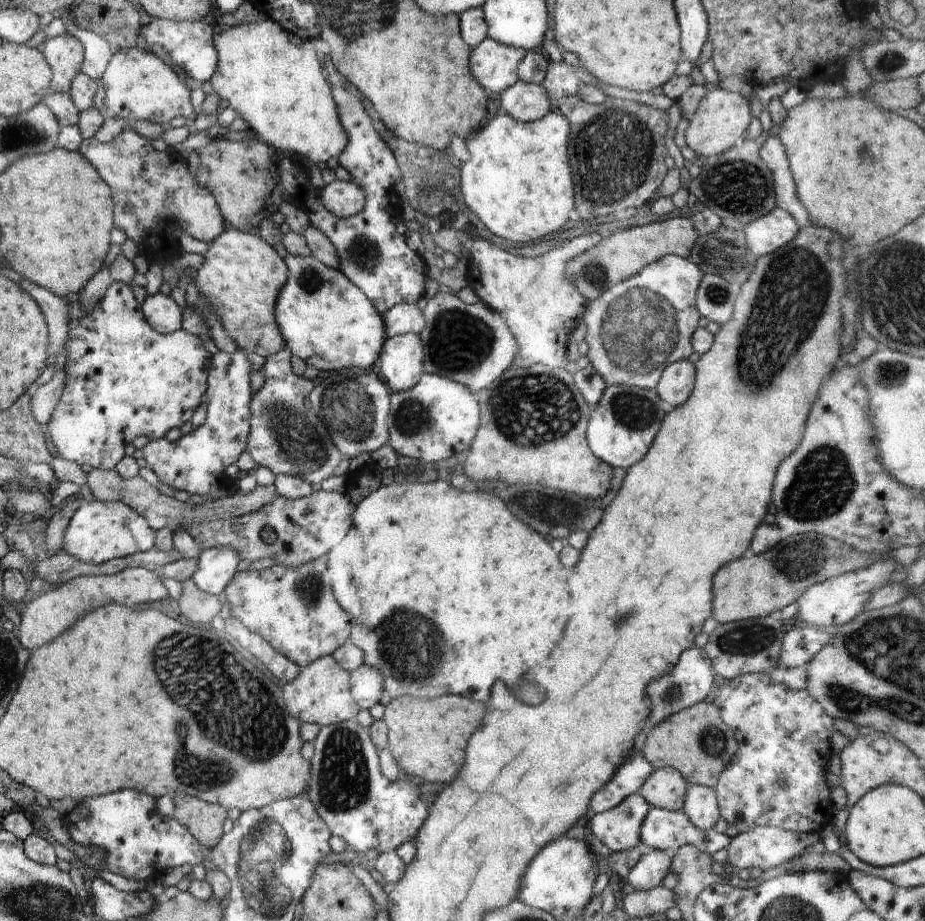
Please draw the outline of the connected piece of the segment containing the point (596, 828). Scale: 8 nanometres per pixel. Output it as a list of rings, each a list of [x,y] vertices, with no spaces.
[[[639,792],[627,796],[618,806],[595,814],[592,836],[612,852],[629,851],[641,843],[640,829],[650,807]]]

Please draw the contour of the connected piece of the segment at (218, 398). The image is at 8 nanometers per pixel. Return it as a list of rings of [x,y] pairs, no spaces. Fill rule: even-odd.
[[[238,348],[233,353],[220,351],[214,354],[208,374],[207,417],[204,424],[189,434],[182,435],[177,441],[170,442],[162,437],[149,441],[142,449],[147,467],[158,476],[160,483],[167,484],[175,490],[185,490],[190,495],[209,496],[213,500],[226,494],[227,486],[231,484],[228,477],[224,476],[226,466],[234,464],[238,456],[247,450],[248,432],[251,429],[251,412],[248,410],[248,404],[252,400],[252,390],[250,390],[248,376],[250,376],[250,362],[242,348]]]

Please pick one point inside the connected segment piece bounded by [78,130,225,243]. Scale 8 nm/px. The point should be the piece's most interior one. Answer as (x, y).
(151, 189)

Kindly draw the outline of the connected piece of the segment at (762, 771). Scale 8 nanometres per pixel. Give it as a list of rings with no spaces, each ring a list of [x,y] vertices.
[[[769,672],[766,673],[748,673],[734,677],[730,680],[719,680],[715,687],[715,698],[713,703],[718,707],[721,719],[730,727],[737,740],[737,751],[733,759],[726,765],[726,768],[719,774],[718,782],[714,788],[717,796],[717,805],[719,813],[728,825],[734,824],[740,832],[747,831],[750,827],[773,826],[787,831],[797,833],[820,832],[826,824],[831,824],[832,816],[836,811],[834,802],[832,802],[832,787],[827,781],[828,764],[833,758],[830,750],[829,738],[835,730],[833,727],[833,718],[826,714],[826,711],[818,704],[818,701],[807,690],[792,690],[785,684],[775,683]]]

